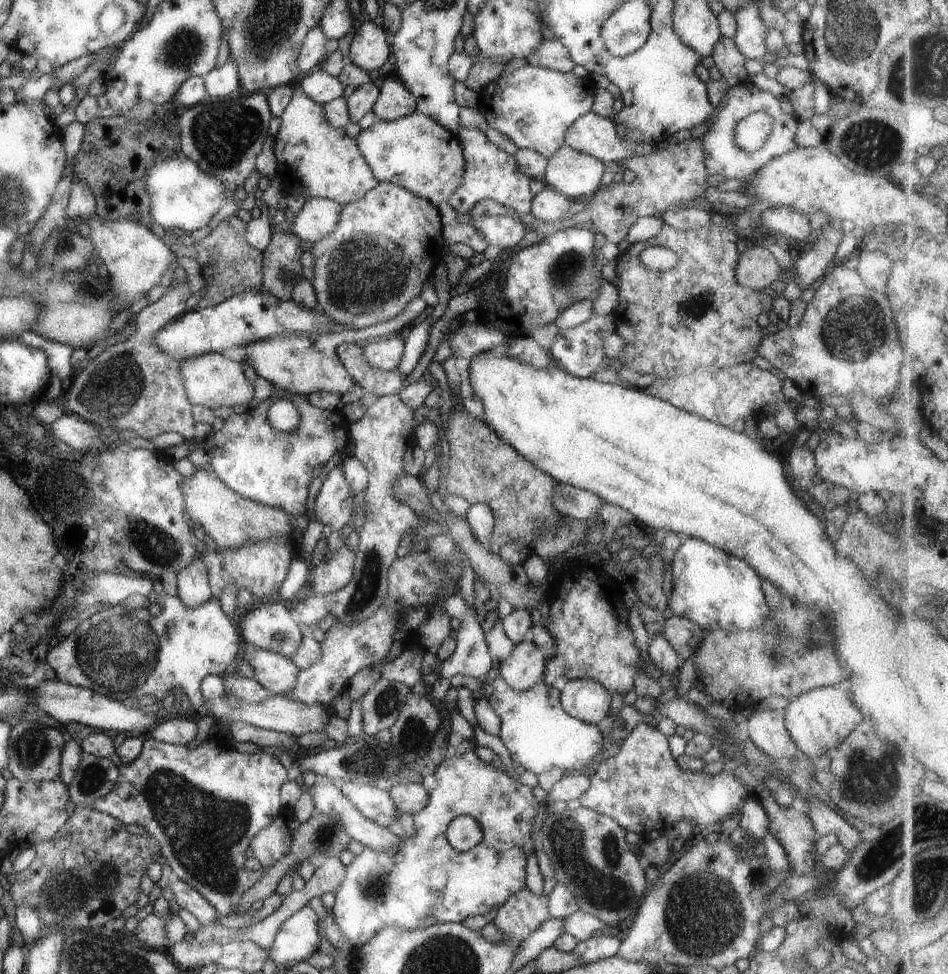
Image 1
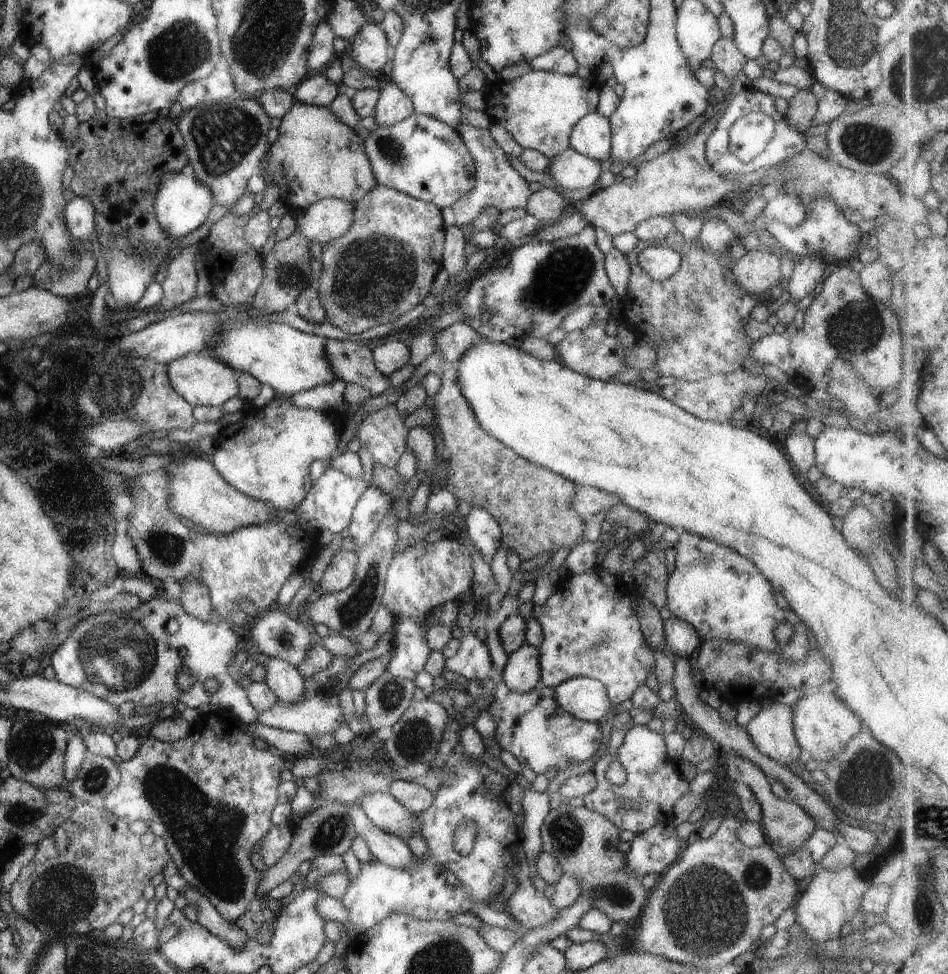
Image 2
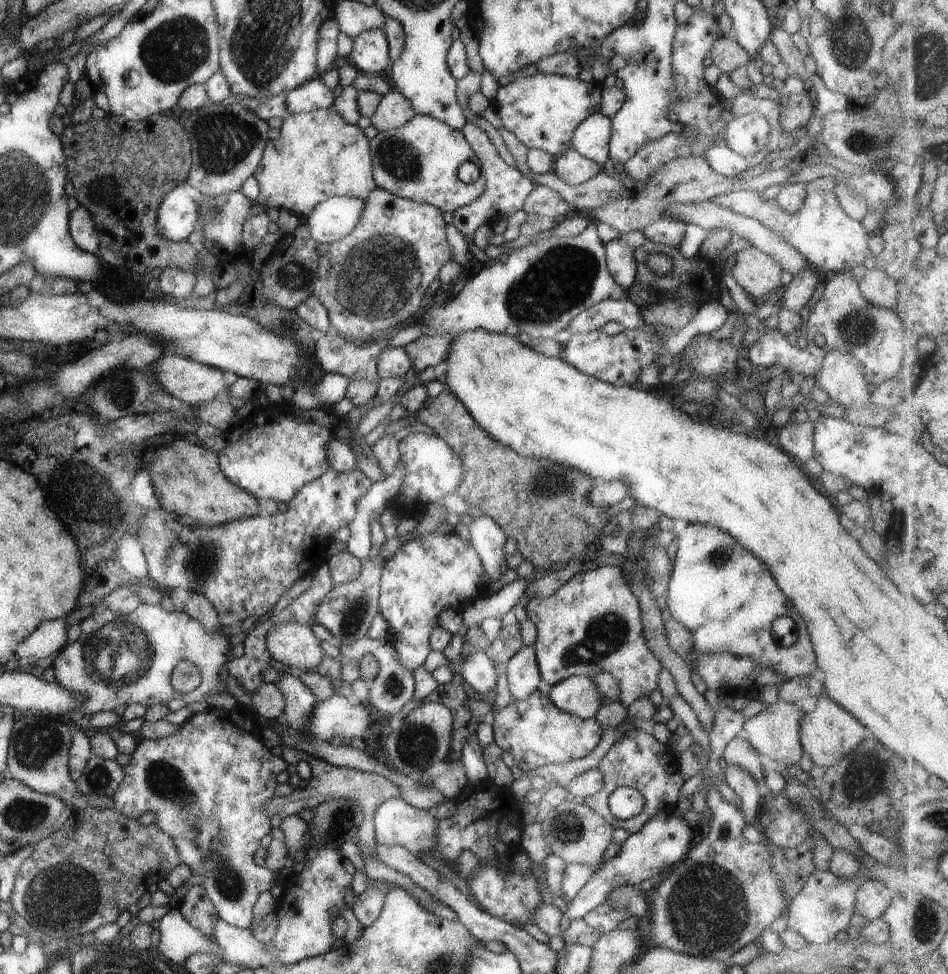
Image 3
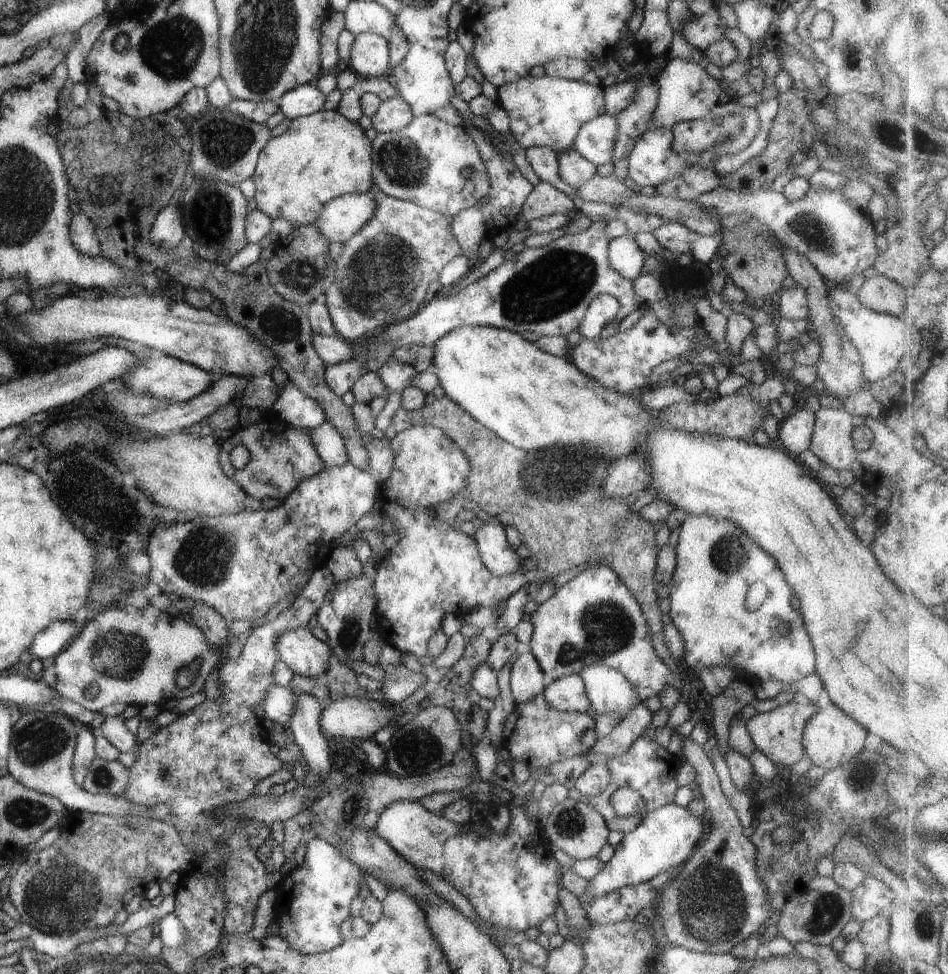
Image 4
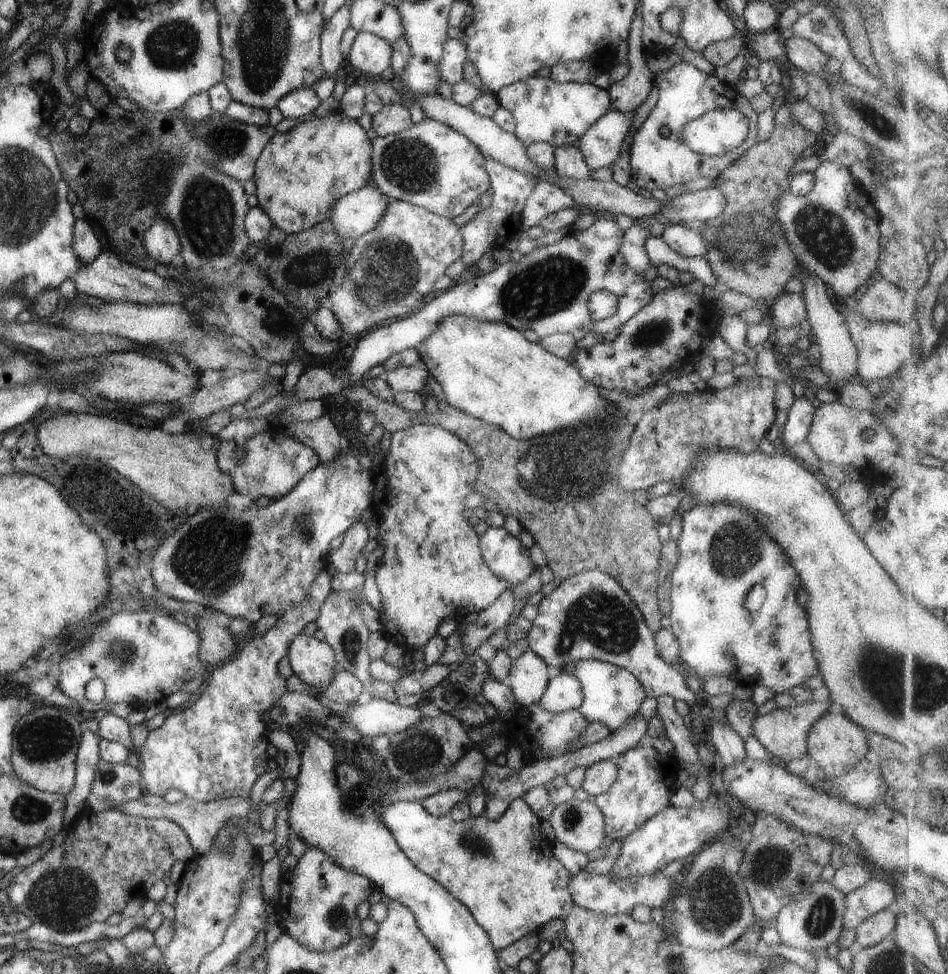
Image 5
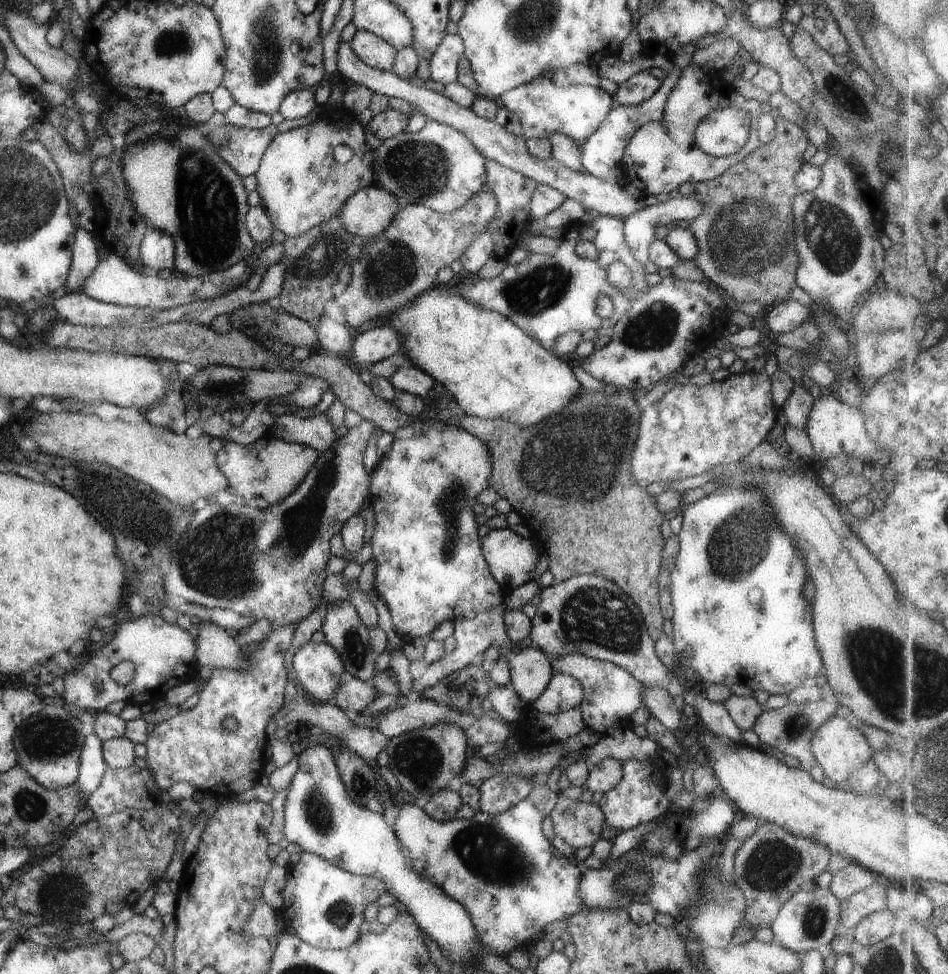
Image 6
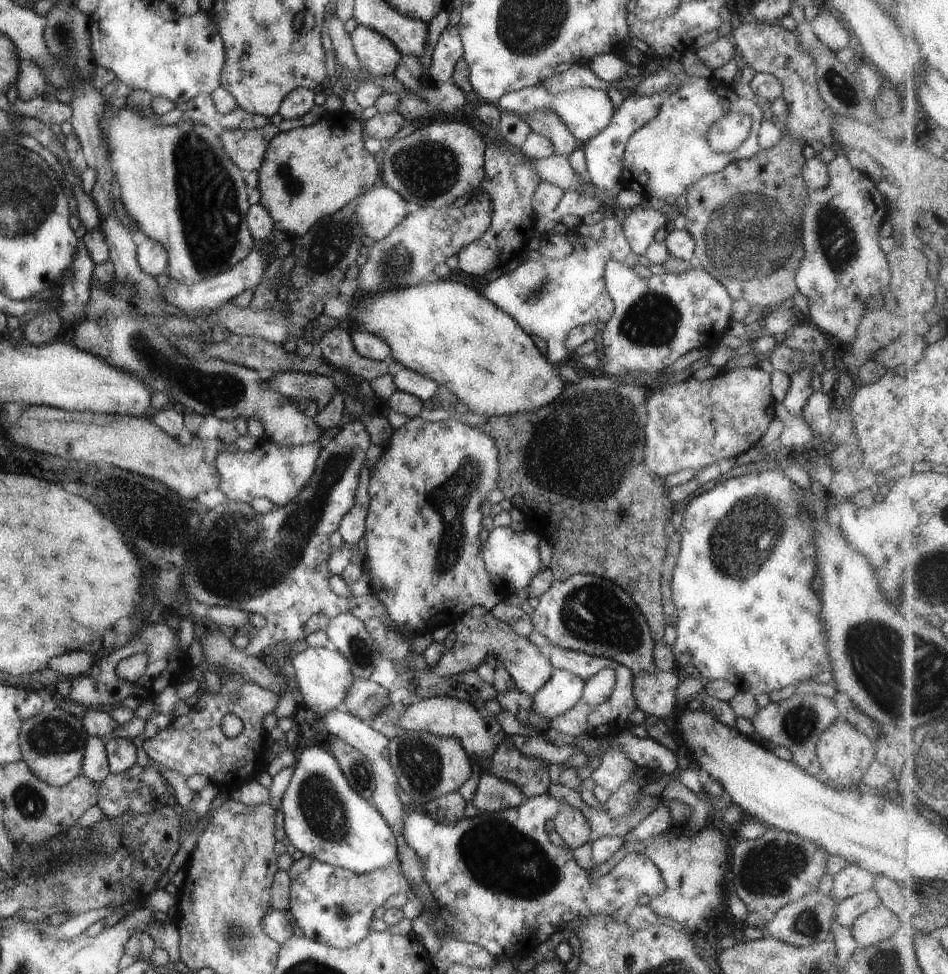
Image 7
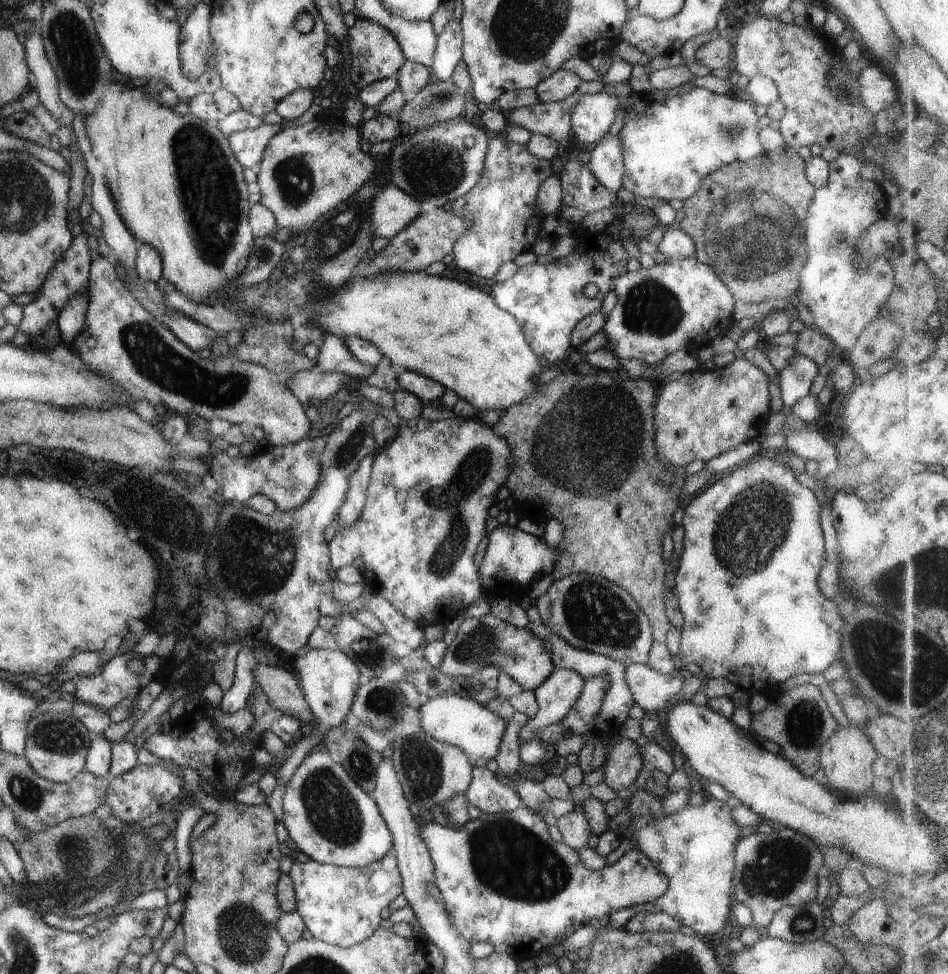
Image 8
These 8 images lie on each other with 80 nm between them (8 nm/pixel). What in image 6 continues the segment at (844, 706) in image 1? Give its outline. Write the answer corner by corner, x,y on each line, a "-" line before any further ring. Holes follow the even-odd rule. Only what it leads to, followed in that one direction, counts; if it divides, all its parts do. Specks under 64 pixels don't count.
836,714
831,716
829,720
825,720
813,732
811,740
809,740
809,750
815,763
821,767
826,783
835,787
840,787
849,774
857,771
857,768
860,768
861,764
865,764
874,754
873,750
867,745
863,734
855,726

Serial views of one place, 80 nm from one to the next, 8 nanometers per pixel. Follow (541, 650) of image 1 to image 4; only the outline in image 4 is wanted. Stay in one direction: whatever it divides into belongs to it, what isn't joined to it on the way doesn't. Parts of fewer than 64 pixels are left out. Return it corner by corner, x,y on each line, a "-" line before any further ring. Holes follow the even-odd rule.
526,648
521,649
511,670
509,670
509,688
513,703
525,703
537,696
543,688
543,672
537,666
533,654

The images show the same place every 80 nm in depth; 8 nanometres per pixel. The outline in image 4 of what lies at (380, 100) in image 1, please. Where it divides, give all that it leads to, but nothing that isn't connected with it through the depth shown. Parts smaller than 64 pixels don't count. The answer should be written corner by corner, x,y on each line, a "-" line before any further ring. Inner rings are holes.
399,96
380,102
371,118
371,126
376,133
401,130
414,118
409,104

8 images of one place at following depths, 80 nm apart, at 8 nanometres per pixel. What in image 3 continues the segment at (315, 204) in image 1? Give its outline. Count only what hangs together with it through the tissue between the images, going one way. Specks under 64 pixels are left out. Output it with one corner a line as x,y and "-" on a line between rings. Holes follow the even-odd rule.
350,196
329,197
316,204
312,211
305,218
301,219
304,227
307,227
308,235
315,240
316,243
326,247
333,241
338,241
340,238
347,236
356,224
360,221
364,209
364,200
353,198

